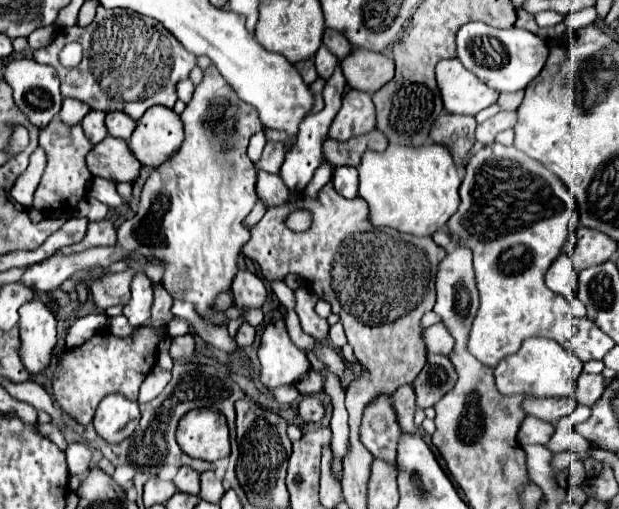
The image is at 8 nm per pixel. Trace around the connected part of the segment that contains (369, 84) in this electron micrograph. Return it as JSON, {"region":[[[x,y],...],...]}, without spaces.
{"region":[[[353,48],[353,52],[341,62],[341,70],[351,88],[373,94],[393,78],[395,64],[387,54]]]}

